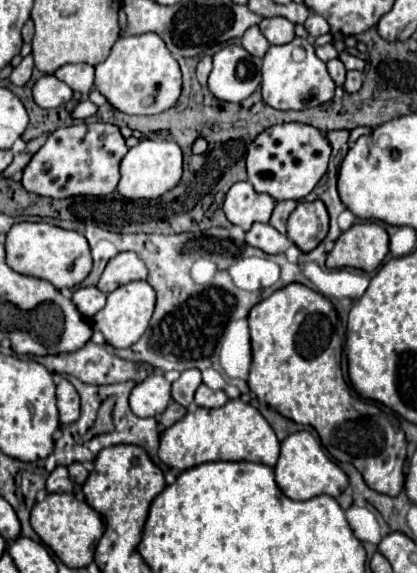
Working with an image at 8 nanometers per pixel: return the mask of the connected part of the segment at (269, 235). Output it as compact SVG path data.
M266 223L252 225L252 229L246 233L246 243L262 249L268 255L284 253L292 245L292 241L286 235L278 233L276 229L272 229L272 225L266 225Z

